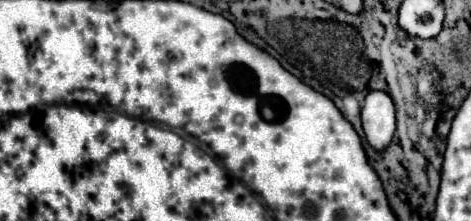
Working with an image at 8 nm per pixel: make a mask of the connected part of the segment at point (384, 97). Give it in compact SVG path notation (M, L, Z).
M379 90L369 92L361 108L361 120L367 142L375 150L385 150L395 134L395 108L391 96Z

